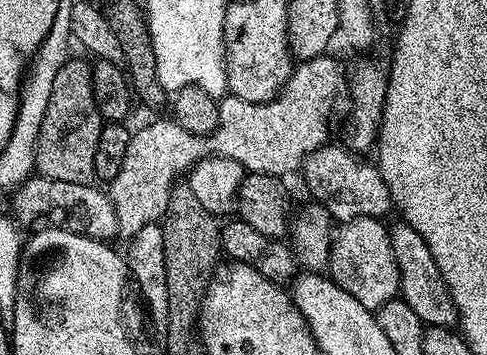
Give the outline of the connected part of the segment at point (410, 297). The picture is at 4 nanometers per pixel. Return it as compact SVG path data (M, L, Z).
M400 220L397 223L395 227L391 227L390 243L400 272L401 301L408 304L423 325L453 327L457 323L457 310L428 244L406 221Z

